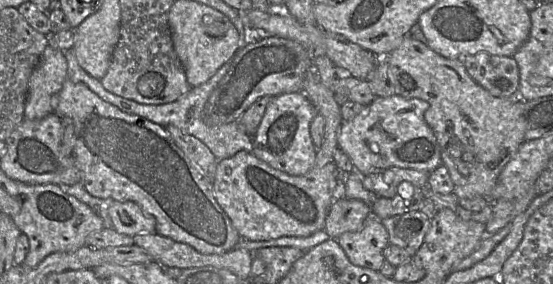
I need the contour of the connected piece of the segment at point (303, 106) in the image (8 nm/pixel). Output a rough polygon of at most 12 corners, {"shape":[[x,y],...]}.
{"shape":[[302,92],[274,96],[251,153],[299,176],[315,163],[316,110]]}

